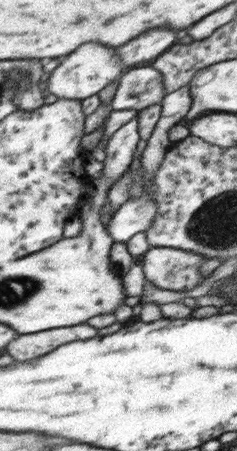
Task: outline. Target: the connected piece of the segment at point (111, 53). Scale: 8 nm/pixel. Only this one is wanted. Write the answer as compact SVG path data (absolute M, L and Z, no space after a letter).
M87 43L85 47L79 47L69 59L64 59L50 73L47 89L57 99L87 99L87 97L103 91L117 77L122 77L123 71L125 71L125 65L115 47L109 49L105 45Z

